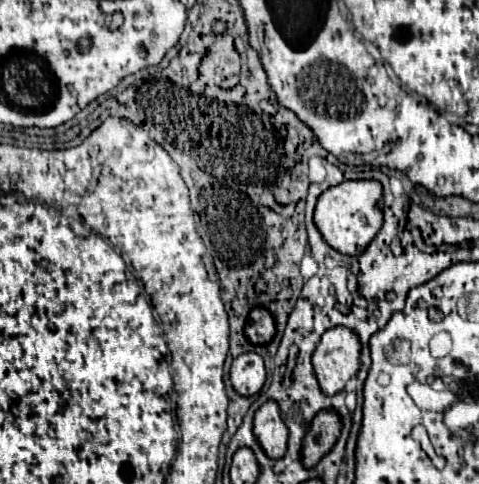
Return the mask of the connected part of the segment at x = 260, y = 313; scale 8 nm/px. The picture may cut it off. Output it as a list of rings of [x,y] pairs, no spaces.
[[[255,307],[249,313],[247,325],[245,325],[245,337],[253,345],[267,345],[273,339],[273,335],[275,335],[273,315],[263,307]]]

